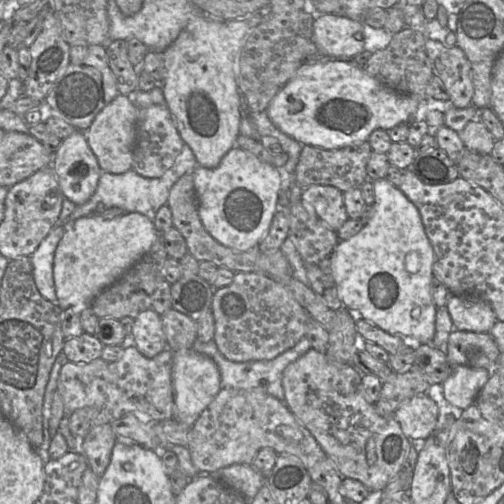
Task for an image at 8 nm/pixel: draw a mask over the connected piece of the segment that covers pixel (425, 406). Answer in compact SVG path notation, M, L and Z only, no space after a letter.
M427 393L404 400L393 414L411 441L428 438L436 427L438 415L438 405Z

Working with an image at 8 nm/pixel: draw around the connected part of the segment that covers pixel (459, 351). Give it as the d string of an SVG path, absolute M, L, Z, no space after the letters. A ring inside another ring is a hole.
M454 329L448 338L446 354L450 365L464 365L472 368L485 368L491 371L496 367L500 355L499 348L489 332L469 332Z

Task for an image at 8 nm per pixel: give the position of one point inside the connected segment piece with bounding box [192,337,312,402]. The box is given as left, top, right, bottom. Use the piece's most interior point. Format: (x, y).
(267, 374)

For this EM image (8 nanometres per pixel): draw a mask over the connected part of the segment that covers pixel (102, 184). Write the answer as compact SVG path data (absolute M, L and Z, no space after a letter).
M184 144L173 166L160 178L145 178L137 174L133 169L122 174L101 172L95 193L86 203L75 207L70 216L70 220L88 216L95 211L97 204L104 204L105 207L118 207L127 212L140 213L151 221L154 221L159 208L163 205L167 205L172 186L184 174L193 172L197 166L198 164L194 153L187 144Z

